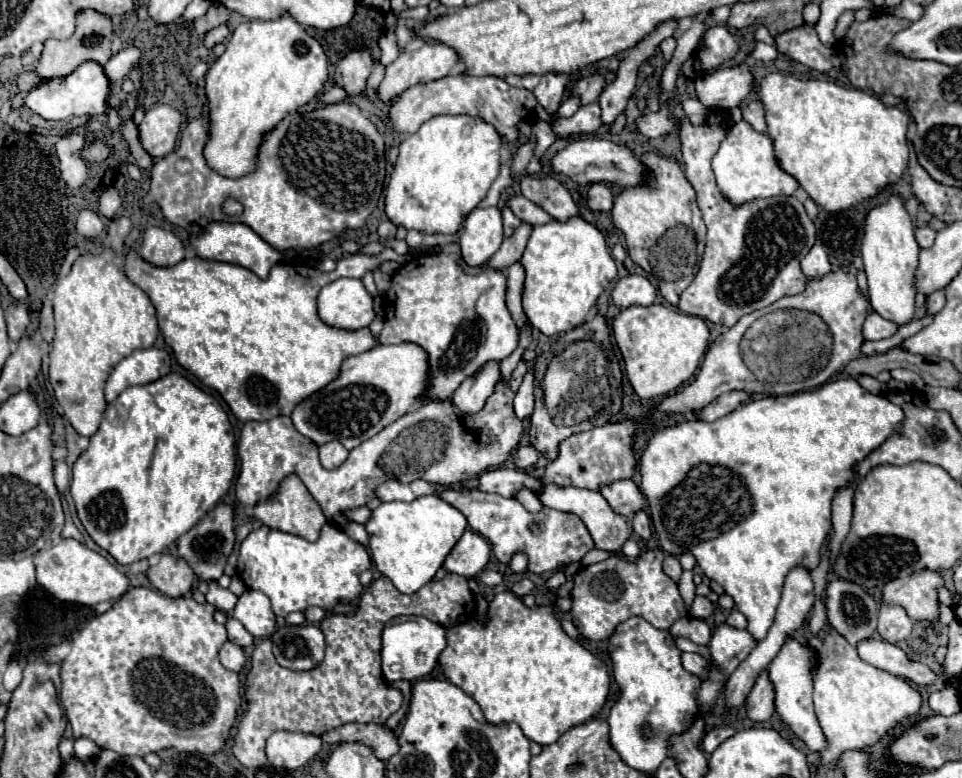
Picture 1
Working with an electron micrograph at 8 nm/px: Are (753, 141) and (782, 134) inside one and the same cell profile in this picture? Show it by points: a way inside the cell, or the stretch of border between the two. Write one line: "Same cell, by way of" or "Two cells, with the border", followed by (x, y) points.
Two cells, with the border (767, 132), (774, 140), (776, 157), (778, 157), (780, 167), (786, 173), (790, 173), (798, 181), (799, 186)

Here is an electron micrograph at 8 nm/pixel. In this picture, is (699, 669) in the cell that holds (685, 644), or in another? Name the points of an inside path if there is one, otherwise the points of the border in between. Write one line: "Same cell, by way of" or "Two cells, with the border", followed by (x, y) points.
Two cells, with the border (681, 652), (699, 653), (700, 655), (703, 655), (707, 660), (709, 660)

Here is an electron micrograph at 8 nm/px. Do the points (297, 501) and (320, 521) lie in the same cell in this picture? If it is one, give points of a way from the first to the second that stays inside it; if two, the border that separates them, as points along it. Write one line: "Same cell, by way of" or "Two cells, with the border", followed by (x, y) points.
Same cell, by way of (305, 514)

